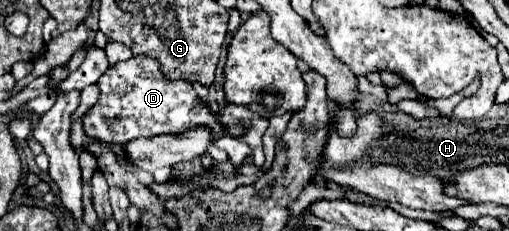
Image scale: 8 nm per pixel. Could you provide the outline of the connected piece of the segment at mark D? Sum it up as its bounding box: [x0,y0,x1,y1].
[82,55,248,145]

